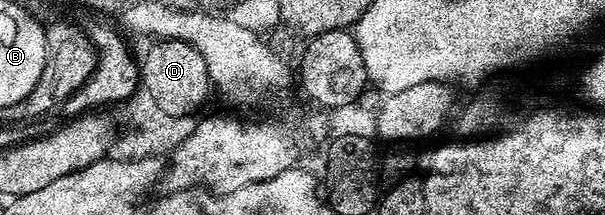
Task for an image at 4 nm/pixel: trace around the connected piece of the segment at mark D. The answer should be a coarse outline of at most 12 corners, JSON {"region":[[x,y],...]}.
{"region":[[157,41],[142,84],[169,116],[195,115],[210,94],[206,60]]}

